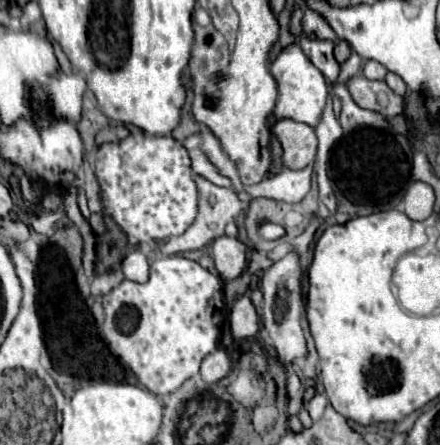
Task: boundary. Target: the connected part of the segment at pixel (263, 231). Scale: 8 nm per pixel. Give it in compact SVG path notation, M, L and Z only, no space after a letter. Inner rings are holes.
M272 222L262 224L258 232L260 232L260 236L264 236L264 238L268 238L268 240L276 240L276 238L284 236L284 228L282 228L282 226L276 226L276 224L272 224Z

